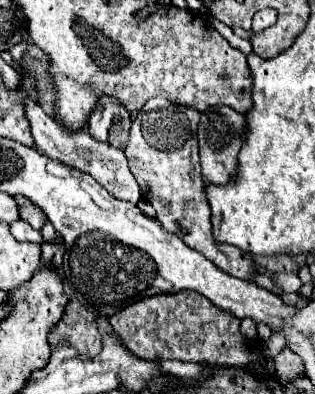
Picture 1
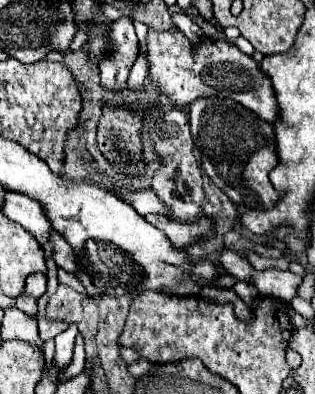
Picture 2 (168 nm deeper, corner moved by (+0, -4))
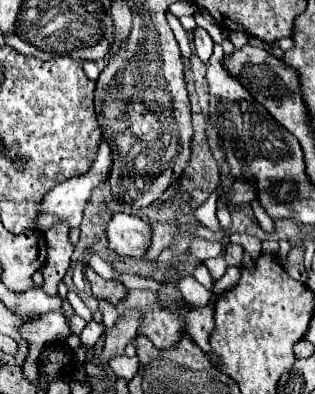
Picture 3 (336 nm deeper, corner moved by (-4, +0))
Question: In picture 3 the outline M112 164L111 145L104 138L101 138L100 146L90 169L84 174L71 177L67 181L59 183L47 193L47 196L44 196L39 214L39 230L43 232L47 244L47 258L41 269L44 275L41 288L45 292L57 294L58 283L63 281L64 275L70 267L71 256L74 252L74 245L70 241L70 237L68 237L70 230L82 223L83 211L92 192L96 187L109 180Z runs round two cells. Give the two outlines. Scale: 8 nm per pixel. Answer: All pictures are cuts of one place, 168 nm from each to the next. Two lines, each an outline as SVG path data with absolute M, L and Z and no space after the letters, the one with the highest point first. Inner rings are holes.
M101 138L100 146L98 147L96 157L90 166L90 169L84 174L71 177L70 179L67 179L67 181L59 183L47 193L47 196L44 196L39 214L39 230L41 232L46 232L58 221L67 222L68 226L71 228L78 227L82 223L83 211L88 204L92 192L96 187L109 180L112 164L111 145L108 144L104 138Z
M65 221L54 223L48 231L43 232L47 244L47 258L43 268L44 281L42 290L57 294L58 283L63 281L71 263L74 245L70 241L71 227Z

